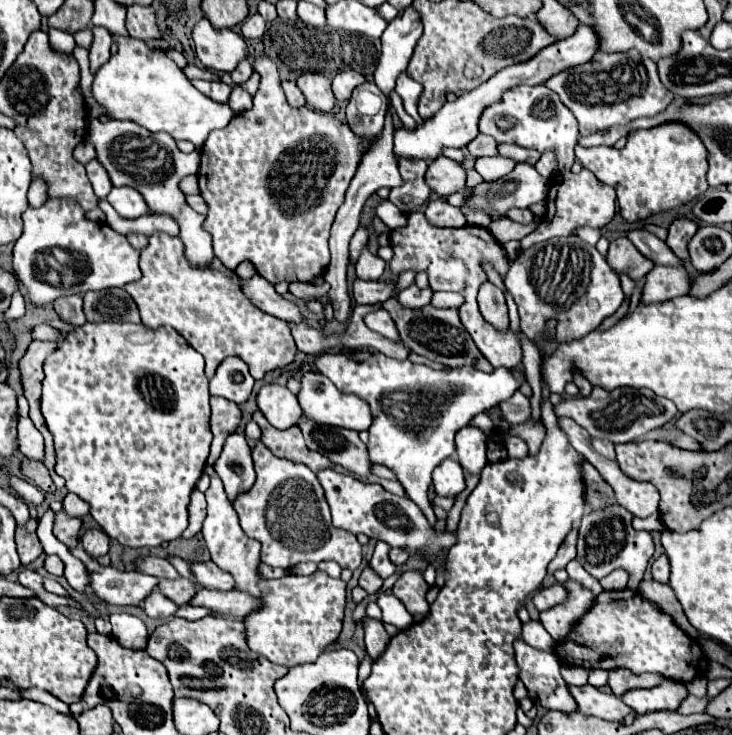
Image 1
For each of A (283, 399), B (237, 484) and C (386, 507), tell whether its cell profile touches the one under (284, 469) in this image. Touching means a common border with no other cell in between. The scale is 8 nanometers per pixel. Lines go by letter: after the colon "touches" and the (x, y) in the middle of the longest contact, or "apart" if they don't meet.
A: apart
B: touches (255, 476)
C: touches (329, 508)

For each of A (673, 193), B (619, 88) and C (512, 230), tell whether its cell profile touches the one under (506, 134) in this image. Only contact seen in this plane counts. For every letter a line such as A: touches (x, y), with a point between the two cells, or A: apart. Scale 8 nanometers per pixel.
A: touches (574, 152)
B: touches (566, 106)
C: apart

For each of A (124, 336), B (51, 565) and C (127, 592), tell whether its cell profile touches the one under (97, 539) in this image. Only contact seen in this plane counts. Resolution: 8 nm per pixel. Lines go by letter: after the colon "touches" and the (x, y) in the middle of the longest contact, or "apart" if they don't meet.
A: touches (106, 534)
B: apart
C: touches (87, 553)

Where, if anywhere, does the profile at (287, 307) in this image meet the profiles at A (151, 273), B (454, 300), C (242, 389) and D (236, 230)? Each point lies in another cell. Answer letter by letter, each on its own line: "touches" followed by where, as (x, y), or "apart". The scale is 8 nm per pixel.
A: touches (255, 305)
B: apart
C: apart
D: touches (265, 279)

